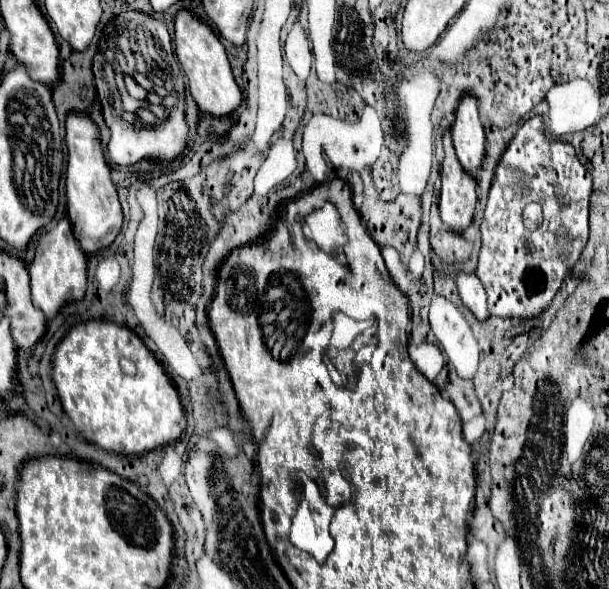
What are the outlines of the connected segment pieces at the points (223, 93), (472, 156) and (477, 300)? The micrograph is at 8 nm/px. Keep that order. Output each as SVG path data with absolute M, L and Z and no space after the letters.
M181 10L175 18L175 54L189 80L191 96L201 112L207 112L211 116L227 116L239 108L239 104L243 102L243 94L233 78L221 40L207 24L191 16L187 10Z
M465 96L459 102L451 134L459 164L465 172L475 174L481 168L485 156L485 130L479 120L477 100L473 96Z
M459 274L455 282L457 282L463 304L473 312L473 316L481 322L487 320L489 318L487 298L485 298L485 290L483 290L479 278L475 274Z

